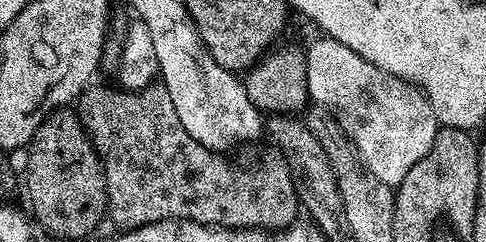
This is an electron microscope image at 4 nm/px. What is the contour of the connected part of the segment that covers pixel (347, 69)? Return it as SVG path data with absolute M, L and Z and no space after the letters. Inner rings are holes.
M328 37L317 38L321 39L308 44L305 53L310 100L316 106L332 109L365 168L375 173L383 185L396 189L403 177L411 173L411 165L427 157L437 136L439 124L429 98L406 79L365 63L347 45Z

